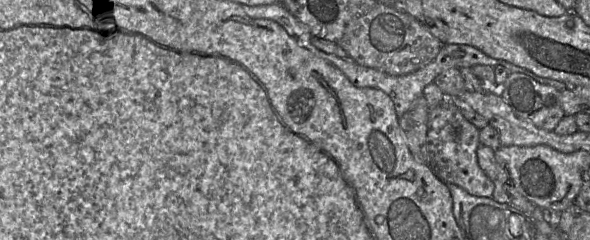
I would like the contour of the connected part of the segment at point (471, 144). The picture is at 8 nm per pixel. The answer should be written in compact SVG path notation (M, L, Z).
M444 94L444 102L429 110L427 131L429 167L446 184L457 185L474 196L492 197L494 183L477 161L477 148L480 145L479 129L465 119L452 99L446 99L445 96Z

